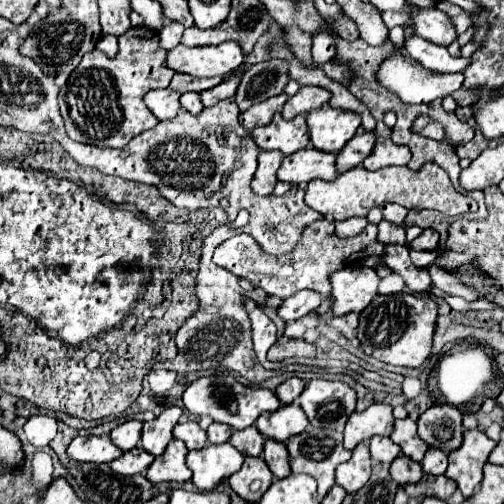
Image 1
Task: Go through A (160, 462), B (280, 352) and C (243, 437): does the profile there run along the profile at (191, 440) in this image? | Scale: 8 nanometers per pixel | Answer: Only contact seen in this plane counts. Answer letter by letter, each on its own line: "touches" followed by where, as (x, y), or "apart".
A: touches (183, 441)
B: apart
C: apart

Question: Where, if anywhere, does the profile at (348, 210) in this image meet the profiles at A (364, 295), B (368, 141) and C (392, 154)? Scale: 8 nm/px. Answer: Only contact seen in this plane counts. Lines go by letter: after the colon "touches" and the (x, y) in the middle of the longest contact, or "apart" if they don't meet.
A: apart
B: touches (350, 168)
C: touches (382, 167)

